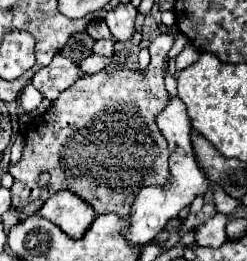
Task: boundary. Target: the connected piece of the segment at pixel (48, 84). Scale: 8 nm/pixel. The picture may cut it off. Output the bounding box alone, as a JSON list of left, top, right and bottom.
[32,55,86,103]

